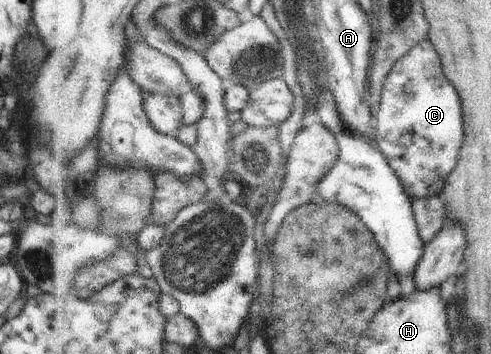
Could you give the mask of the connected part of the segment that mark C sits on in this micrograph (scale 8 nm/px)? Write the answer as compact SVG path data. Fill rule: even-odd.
M429 39L417 45L391 71L377 118L377 145L400 174L409 195L413 199L443 196L465 143L465 107L457 87L443 71L437 47Z

